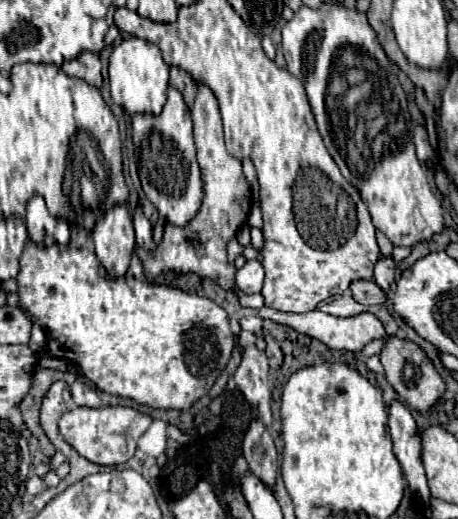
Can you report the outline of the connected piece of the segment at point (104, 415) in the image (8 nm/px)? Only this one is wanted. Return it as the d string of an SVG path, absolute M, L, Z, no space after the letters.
M101 406L101 408L75 408L63 414L59 422L59 432L63 438L87 460L103 466L115 466L127 462L137 448L137 440L151 426L153 418L123 406Z

